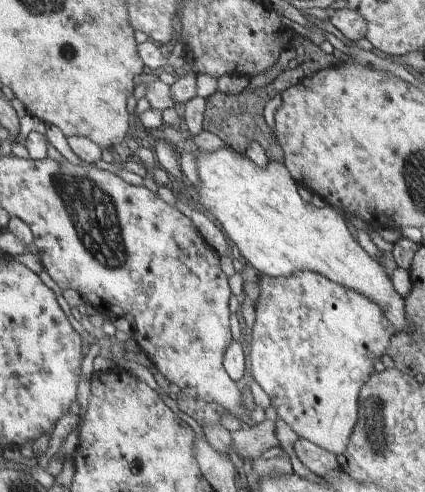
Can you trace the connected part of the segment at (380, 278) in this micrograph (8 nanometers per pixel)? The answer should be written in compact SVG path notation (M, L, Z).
M227 145L212 152L197 148L195 154L198 183L191 190L199 208L214 215L247 264L270 277L288 277L302 270L325 275L374 300L396 331L407 331L405 299L394 290L384 269L354 241L344 219L330 205L318 209L300 197L284 161L269 160L266 167L258 167Z

